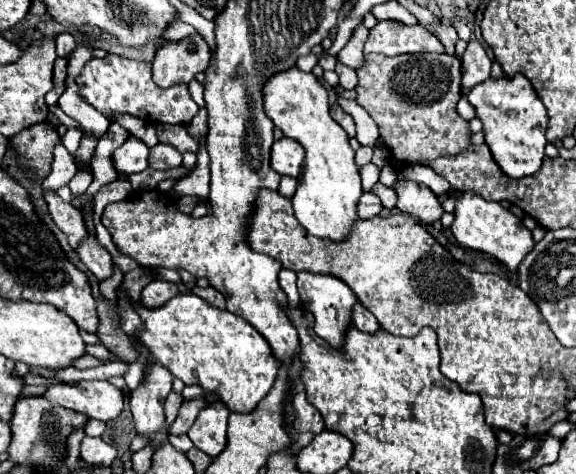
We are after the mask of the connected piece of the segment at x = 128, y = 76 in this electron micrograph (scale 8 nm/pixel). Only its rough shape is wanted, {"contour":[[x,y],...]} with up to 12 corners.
{"contour":[[90,59],[76,77],[82,101],[108,121],[188,125],[188,85],[160,89],[152,65]]}

